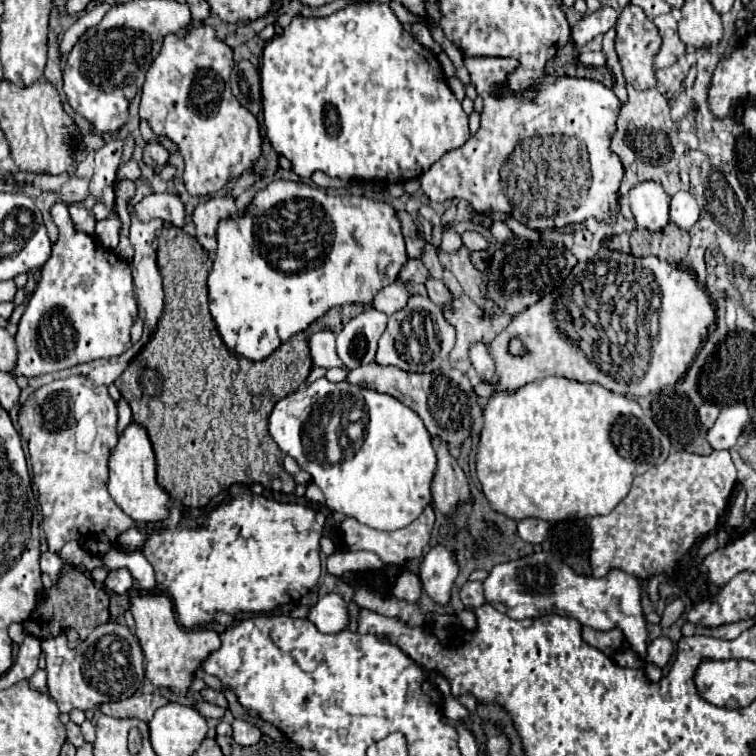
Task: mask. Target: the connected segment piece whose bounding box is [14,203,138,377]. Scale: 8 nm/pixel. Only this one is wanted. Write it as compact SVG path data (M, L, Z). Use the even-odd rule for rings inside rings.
M56 203L50 209L50 215L58 227L58 239L56 243L52 243L52 257L42 267L42 277L36 285L36 291L28 299L16 333L18 361L14 367L14 375L24 377L54 373L78 363L122 355L132 347L130 329L134 319L138 317L130 265L118 258L112 250L100 247L92 235L74 229L74 221L64 203ZM52 309L62 309L74 331L78 333L74 351L62 357L56 357L54 353L42 353L38 345L40 319Z

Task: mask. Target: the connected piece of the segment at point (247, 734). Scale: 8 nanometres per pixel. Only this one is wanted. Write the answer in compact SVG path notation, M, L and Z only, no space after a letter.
M234 719L232 731L234 731L232 737L234 737L234 741L236 741L238 745L254 745L254 743L258 743L260 737L262 737L262 733L260 733L252 723L248 723L248 721L244 721L244 719Z

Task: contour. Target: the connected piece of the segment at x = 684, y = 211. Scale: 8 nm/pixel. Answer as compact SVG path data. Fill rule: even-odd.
M680 191L672 197L672 201L670 201L670 221L674 221L680 229L688 231L698 221L698 213L700 213L700 207L690 193Z

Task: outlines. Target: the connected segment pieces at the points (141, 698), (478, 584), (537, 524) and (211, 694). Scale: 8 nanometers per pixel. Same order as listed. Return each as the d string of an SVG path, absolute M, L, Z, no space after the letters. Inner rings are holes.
M142 693L142 695L132 695L130 699L124 699L124 701L104 703L100 711L110 717L122 717L122 719L138 717L142 721L150 721L150 717L154 717L154 711L166 703L170 701L160 693Z
M468 581L462 591L460 591L460 599L464 603L466 609L478 609L486 603L484 599L484 589L482 589L482 581Z
M522 519L522 521L518 521L520 539L526 541L526 543L532 543L532 545L542 543L548 535L548 529L550 529L550 525L542 519Z
M210 687L202 689L202 691L200 691L200 695L202 695L208 703L212 703L212 705L218 705L218 707L226 707L226 705L228 705L228 703L226 703L226 699L224 699L224 695L222 695L220 691L210 689Z

